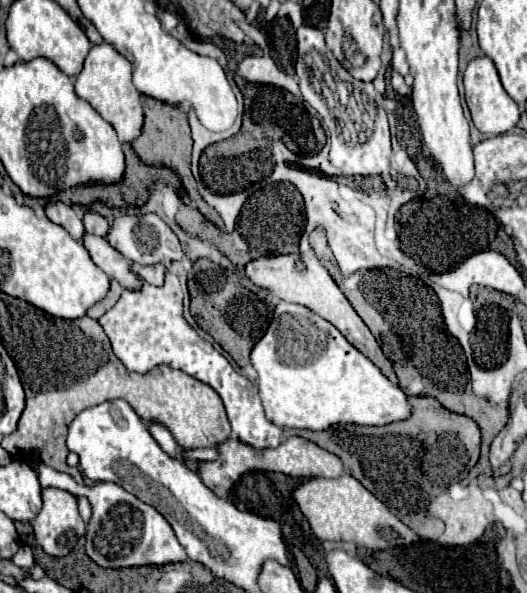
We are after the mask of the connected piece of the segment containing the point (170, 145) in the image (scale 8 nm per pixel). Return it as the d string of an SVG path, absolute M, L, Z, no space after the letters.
M143 97L143 109L145 109L145 125L143 125L143 133L139 139L133 141L133 151L141 157L141 161L145 165L155 165L155 167L169 167L173 169L185 191L189 193L189 197L197 203L197 209L203 213L205 219L209 219L213 225L217 225L221 231L225 231L225 225L219 217L219 213L215 213L215 209L211 209L201 197L199 197L199 191L197 191L197 185L195 185L195 179L191 175L191 169L189 169L189 163L191 163L191 145L193 145L193 139L191 139L191 131L189 131L189 123L187 123L187 113L181 105L167 105L167 103L161 103L157 99L151 99L151 97Z

